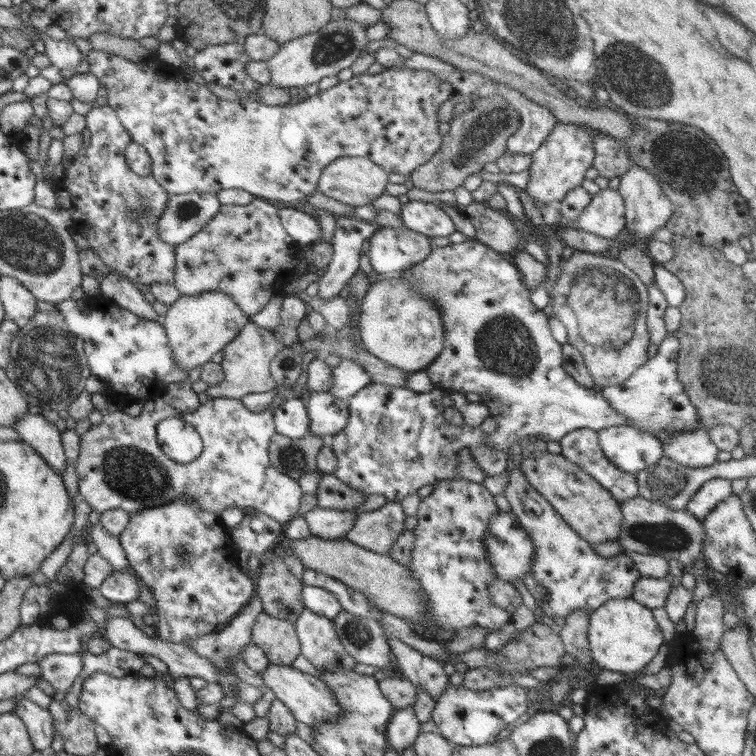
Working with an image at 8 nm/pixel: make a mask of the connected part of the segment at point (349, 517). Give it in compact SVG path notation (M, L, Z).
M316 507L303 515L312 536L323 540L343 539L352 531L357 514Z

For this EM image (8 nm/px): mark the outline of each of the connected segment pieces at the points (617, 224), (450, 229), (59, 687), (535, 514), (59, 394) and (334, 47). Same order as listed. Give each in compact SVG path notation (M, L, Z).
M600 189L583 213L570 223L573 229L591 232L595 238L614 239L625 228L625 204L617 190Z
M408 201L401 206L399 216L403 226L427 237L448 237L455 231L450 216L436 203Z
M48 654L42 657L38 664L41 677L48 680L56 692L70 690L75 678L81 673L83 662L79 654Z
M519 466L509 472L504 496L512 507L519 528L524 528L534 544L535 558L530 572L536 583L546 590L545 598L537 601L546 616L568 616L576 609L592 612L607 600L630 599L634 584L642 577L634 560L617 550L614 556L604 557L583 540L555 512L552 505L525 479Z
M58 310L36 312L34 316L18 320L18 325L19 331L12 340L10 362L5 370L8 380L19 386L33 415L50 409L66 420L68 405L84 390L84 382L91 374L87 356L82 354L81 338L69 331Z
M349 19L331 21L314 34L300 36L280 45L274 57L267 62L272 85L294 93L297 89L319 83L324 76L337 76L341 70L351 68L368 43L366 29L358 22Z

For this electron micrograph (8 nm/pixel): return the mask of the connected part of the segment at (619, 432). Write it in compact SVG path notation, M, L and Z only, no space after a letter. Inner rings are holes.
M630 425L603 428L597 435L604 456L620 470L633 475L655 465L664 456L658 437Z

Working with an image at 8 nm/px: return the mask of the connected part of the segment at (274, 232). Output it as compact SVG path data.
M254 197L250 204L221 205L214 218L192 238L175 247L174 284L181 295L224 291L246 314L262 311L272 298L296 279L302 246L283 227L279 204Z

